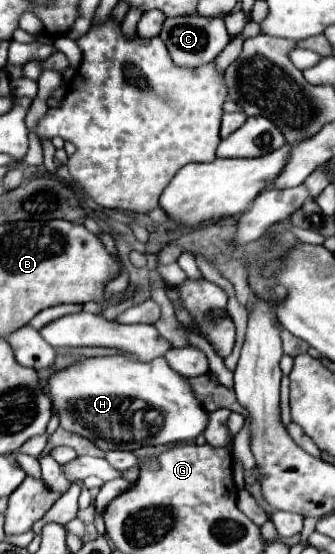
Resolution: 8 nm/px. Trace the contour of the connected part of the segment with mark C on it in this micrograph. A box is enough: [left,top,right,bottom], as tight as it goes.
[159,16,231,66]

